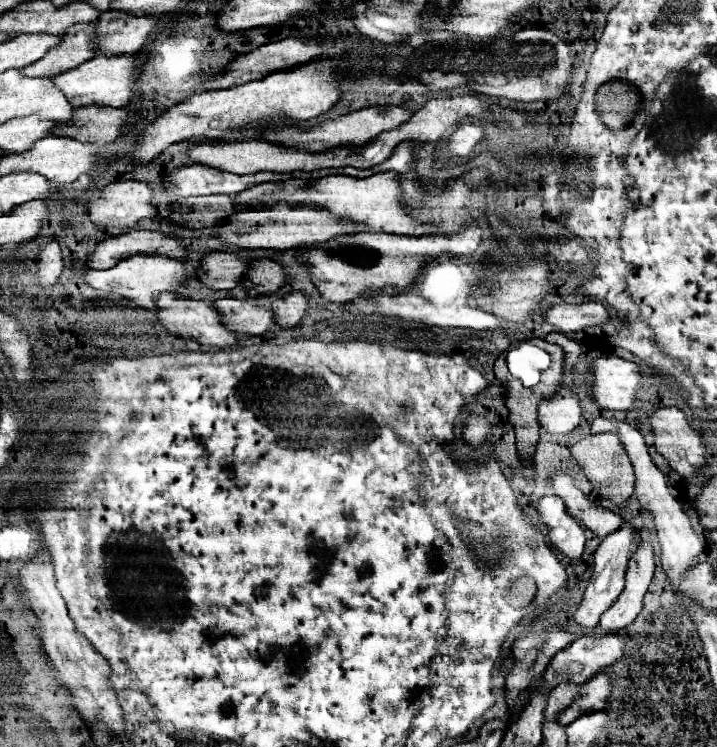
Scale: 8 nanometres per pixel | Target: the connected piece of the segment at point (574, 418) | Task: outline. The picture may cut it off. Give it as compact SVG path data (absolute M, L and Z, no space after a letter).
M558 391L552 403L540 403L538 421L548 433L570 433L582 419L580 399L572 391Z

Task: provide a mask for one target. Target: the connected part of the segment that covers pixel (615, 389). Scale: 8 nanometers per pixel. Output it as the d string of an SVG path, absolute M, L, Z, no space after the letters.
M602 357L594 361L594 373L590 395L602 409L630 411L636 407L644 379L640 365L620 357Z

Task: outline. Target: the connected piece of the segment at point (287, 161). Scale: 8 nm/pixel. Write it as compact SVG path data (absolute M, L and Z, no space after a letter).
M236 141L236 143L204 143L196 145L190 151L192 161L210 165L214 169L222 169L228 173L236 175L250 175L250 173L260 173L260 171L272 171L272 173L294 173L294 171L316 171L324 167L344 167L344 165L354 165L354 151L348 149L346 157L342 157L340 149L330 149L324 153L308 153L296 147L286 147L278 143L268 143L268 141Z

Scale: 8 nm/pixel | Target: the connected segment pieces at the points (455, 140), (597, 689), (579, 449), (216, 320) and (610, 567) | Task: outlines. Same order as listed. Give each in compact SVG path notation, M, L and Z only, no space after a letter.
M462 125L462 127L458 127L452 135L450 135L450 139L448 139L448 143L446 143L446 149L450 151L450 155L454 155L454 157L466 157L466 155L470 155L472 151L474 151L474 147L478 145L478 143L482 143L486 137L484 137L484 131L480 129L480 127L476 127L476 125Z
M598 673L590 681L586 681L580 689L578 699L560 713L562 725L570 725L574 719L586 713L602 711L608 707L608 695L612 693L612 679L608 673Z
M600 433L600 435L588 435L582 441L572 445L572 457L578 461L578 465L584 469L586 477L594 487L600 489L604 497L610 497L616 505L622 505L634 491L634 469L626 455L626 449L616 433Z
M160 293L156 297L156 307L158 307L158 315L160 321L164 323L164 327L172 333L172 335L182 335L182 337L192 337L198 343L204 345L216 345L216 347L230 347L234 343L238 343L240 335L232 329L228 329L220 317L220 313L206 305L204 301L194 301L194 299L184 299L178 297L174 293Z
M624 519L624 523L610 535L604 537L604 541L600 543L600 547L596 549L594 553L594 573L592 573L592 579L586 587L586 593L584 593L584 599L574 615L576 623L582 625L582 627L596 627L602 613L606 609L612 607L612 603L618 599L618 595L622 593L624 589L624 575L626 575L626 569L628 569L628 561L630 561L630 555L632 555L632 545L634 545L634 539L636 539L636 529L634 525Z

